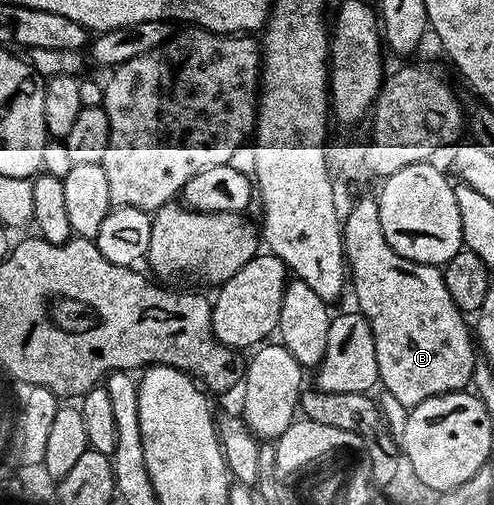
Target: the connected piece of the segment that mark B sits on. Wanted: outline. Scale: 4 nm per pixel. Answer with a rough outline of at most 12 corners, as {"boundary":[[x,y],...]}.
{"boundary":[[375,196],[342,228],[379,384],[463,390],[478,353],[443,272],[386,243]]}

